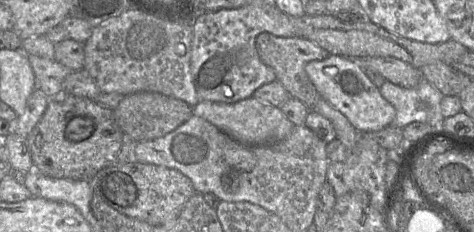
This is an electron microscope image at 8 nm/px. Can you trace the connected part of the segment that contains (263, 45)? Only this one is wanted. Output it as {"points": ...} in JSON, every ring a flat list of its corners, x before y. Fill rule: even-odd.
{"points":[[267,32,257,36,256,49,261,61,275,71,276,80,284,86,290,96,301,100,309,111,312,110,321,96,309,79,305,66,313,60,324,60,328,57,328,52,303,37,278,37]]}

